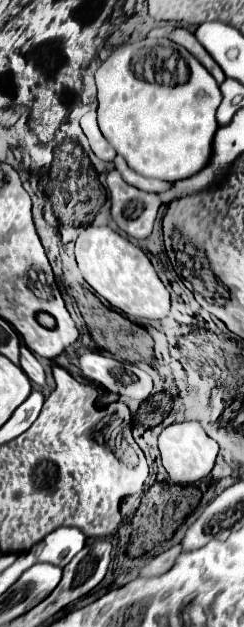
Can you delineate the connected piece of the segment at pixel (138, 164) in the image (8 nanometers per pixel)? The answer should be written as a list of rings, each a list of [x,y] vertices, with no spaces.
[[[169,39],[119,45],[95,71],[95,83],[99,129],[131,169],[153,171],[143,173],[145,177],[179,181],[209,163],[221,91],[213,75],[185,47]]]

